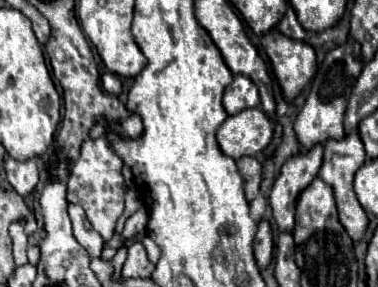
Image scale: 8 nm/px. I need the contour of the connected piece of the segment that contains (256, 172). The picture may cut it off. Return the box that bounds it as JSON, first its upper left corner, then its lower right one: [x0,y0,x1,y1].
[238,157,262,201]

